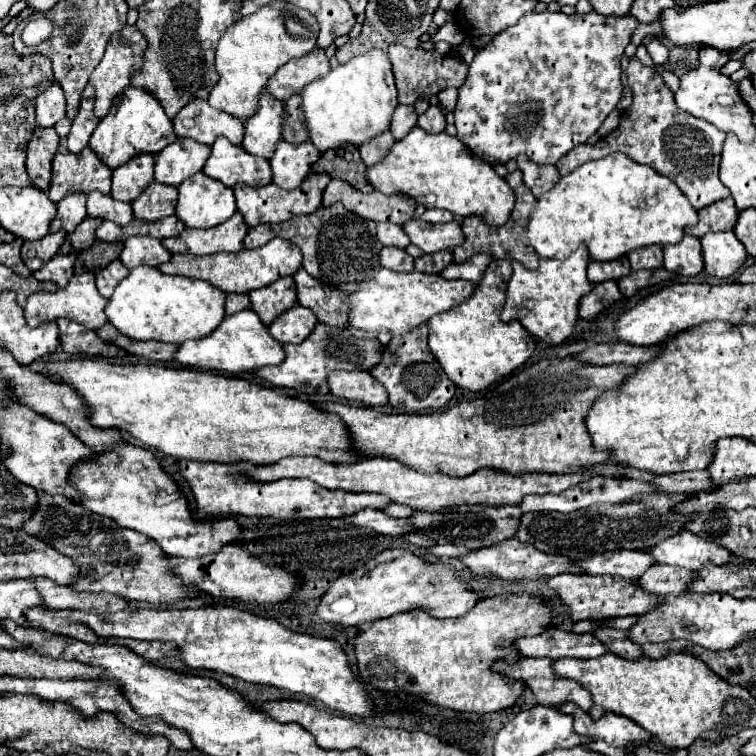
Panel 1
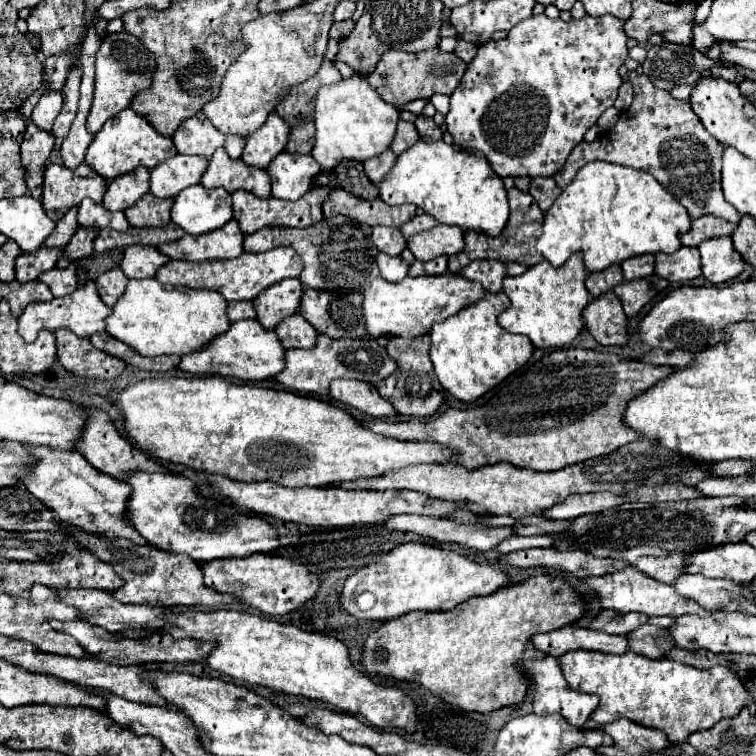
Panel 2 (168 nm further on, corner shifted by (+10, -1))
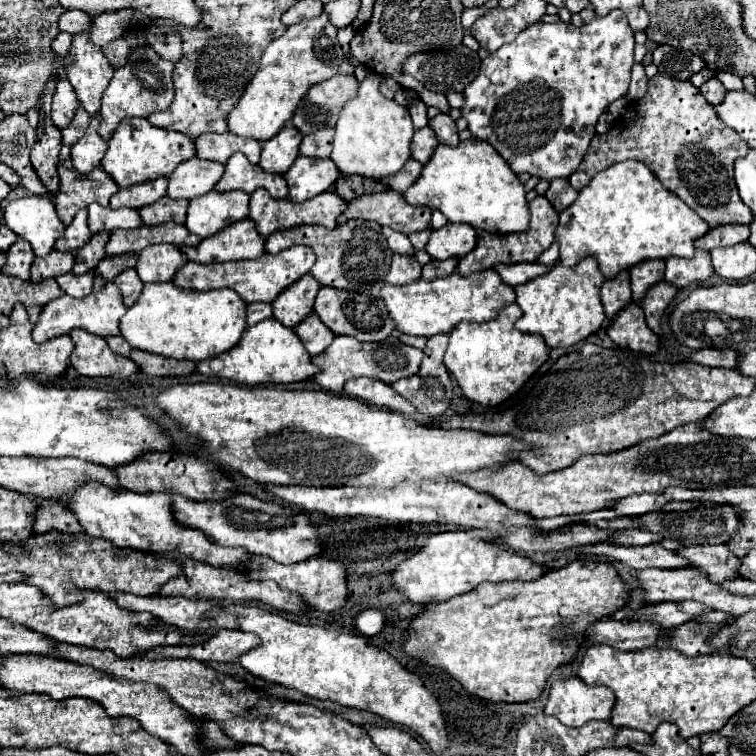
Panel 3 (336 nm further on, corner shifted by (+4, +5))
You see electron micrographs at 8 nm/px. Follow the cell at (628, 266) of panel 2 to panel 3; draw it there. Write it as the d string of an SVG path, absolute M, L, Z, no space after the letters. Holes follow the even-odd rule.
M644 260L642 264L636 264L630 270L632 300L636 304L642 302L648 288L652 288L658 280L664 280L664 268L666 268L666 264L662 260Z

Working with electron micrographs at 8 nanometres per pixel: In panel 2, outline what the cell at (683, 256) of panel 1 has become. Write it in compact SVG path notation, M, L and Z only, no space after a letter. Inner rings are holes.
M682 246L674 254L656 254L656 274L672 284L682 284L700 276L698 248Z

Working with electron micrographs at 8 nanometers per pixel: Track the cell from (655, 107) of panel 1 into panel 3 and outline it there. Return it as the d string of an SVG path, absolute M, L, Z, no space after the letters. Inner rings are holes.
M656 74L648 82L648 92L630 104L620 126L606 134L596 134L582 164L568 178L574 188L582 190L594 174L624 160L644 162L666 190L682 198L710 228L726 224L750 224L754 214L736 194L734 160L748 154L748 144L728 128L714 108L704 100L700 90L686 80L674 80Z

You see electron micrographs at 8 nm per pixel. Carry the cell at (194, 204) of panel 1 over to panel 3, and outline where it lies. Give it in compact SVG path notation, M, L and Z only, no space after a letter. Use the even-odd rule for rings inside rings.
M208 192L206 196L190 200L186 228L200 238L214 236L226 226L248 218L250 196L244 192Z

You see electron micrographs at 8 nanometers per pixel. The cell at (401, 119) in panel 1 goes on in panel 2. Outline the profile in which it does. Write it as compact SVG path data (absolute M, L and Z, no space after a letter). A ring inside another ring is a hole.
M398 120L398 128L396 128L396 136L392 140L392 150L394 154L402 154L404 150L408 150L408 146L412 146L420 136L416 134L416 128L412 122L404 122L404 120Z

